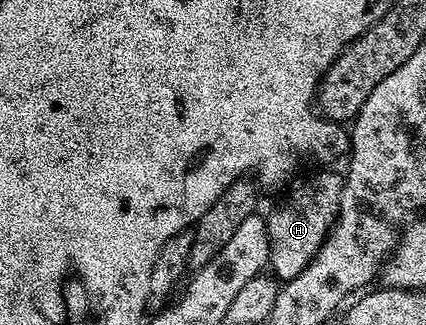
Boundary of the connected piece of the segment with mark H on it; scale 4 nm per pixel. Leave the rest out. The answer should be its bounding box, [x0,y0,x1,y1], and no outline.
[266,169,344,281]

